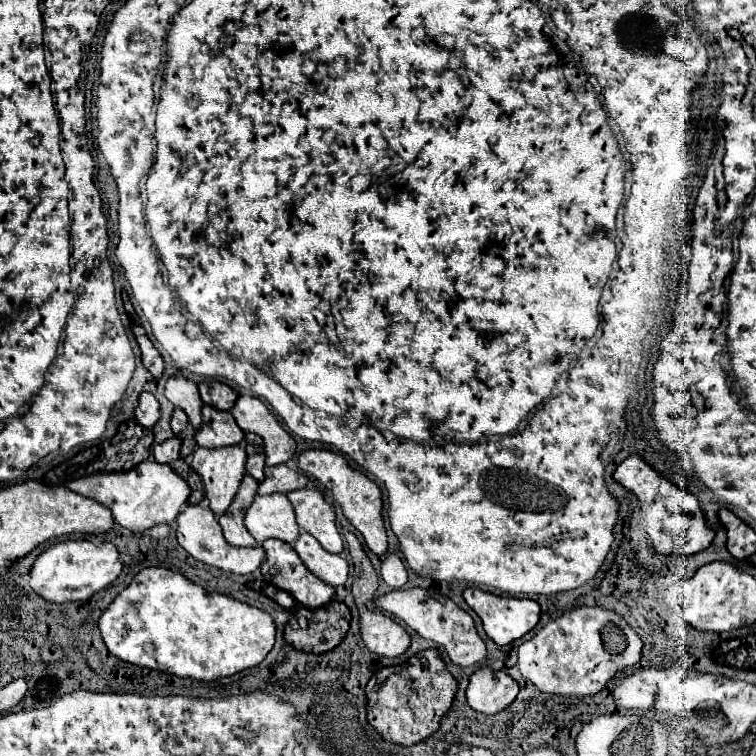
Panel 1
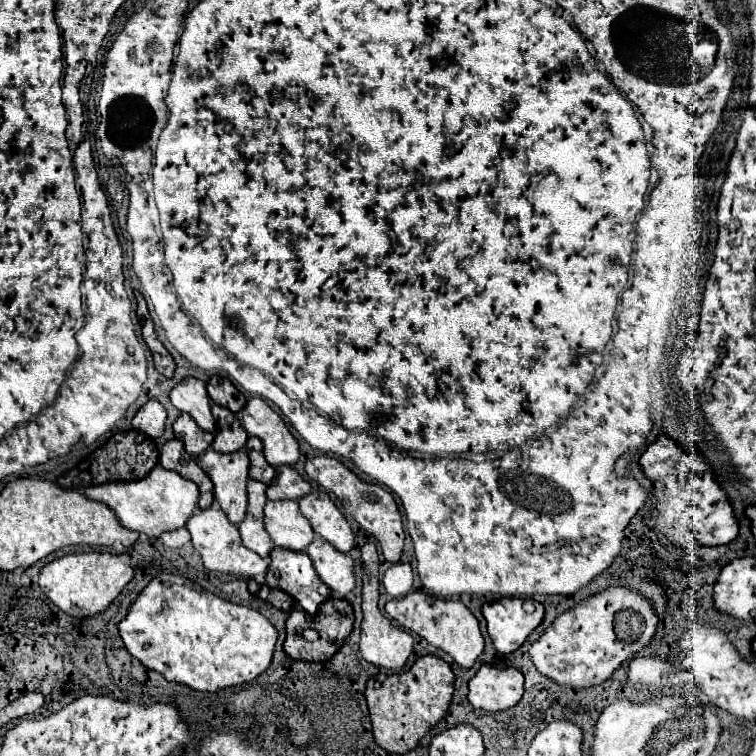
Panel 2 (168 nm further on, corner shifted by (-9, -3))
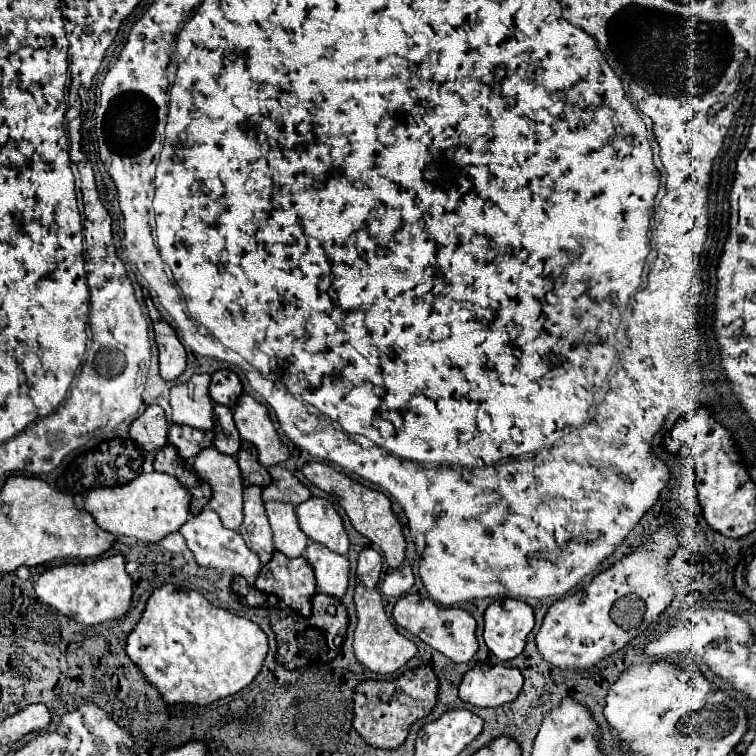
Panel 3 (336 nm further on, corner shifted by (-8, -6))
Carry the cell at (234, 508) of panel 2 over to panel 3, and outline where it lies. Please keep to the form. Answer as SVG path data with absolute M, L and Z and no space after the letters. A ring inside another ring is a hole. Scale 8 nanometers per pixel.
M215 447L203 449L195 461L193 469L197 477L211 485L209 507L217 511L227 529L239 529L243 523L243 479L237 467L237 457L221 455Z

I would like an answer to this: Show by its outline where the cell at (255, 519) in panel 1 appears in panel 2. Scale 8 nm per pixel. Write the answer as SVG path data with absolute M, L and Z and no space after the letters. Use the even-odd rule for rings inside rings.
M268 500L264 514L266 530L276 546L290 550L306 550L306 546L314 540L314 530L310 522L300 514L300 508L294 500Z

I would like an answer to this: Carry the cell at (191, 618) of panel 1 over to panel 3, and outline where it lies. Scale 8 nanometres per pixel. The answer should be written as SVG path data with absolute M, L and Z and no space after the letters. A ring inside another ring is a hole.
M169 583L147 599L139 623L127 635L125 651L167 703L209 705L239 693L259 675L269 643L257 623L211 605L197 591L187 593Z

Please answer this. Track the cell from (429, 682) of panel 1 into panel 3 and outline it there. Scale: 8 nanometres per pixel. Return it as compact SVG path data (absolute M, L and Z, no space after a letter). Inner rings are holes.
M429 665L405 671L401 677L393 681L379 681L379 679L363 681L353 695L353 711L355 711L353 727L369 745L377 749L397 749L405 743L411 725L427 717L435 709L437 693L439 693L439 679ZM383 693L391 695L391 699L383 701L381 699Z

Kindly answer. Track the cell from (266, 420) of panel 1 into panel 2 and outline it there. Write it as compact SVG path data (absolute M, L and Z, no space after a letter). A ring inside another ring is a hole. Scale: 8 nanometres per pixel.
M252 396L238 412L238 420L250 436L262 440L266 462L274 468L280 464L294 464L300 456L298 442L286 428L284 420L262 400Z

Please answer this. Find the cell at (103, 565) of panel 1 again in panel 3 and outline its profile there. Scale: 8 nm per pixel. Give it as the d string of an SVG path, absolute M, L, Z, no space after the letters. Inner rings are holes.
M121 555L103 557L87 563L63 563L49 567L35 583L39 599L59 613L75 619L81 625L97 625L121 617L129 609L133 581L125 573L125 559Z

